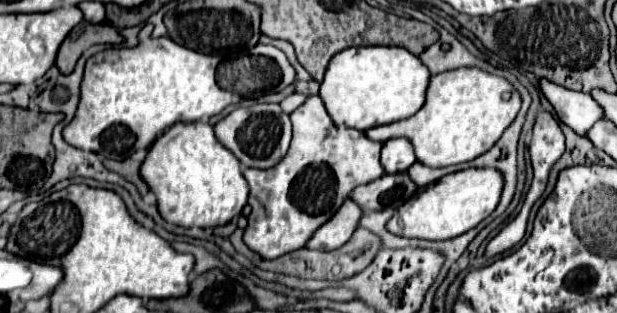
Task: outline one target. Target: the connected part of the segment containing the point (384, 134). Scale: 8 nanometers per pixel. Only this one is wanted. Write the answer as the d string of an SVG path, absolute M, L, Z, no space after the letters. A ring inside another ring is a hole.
M462 67L430 77L426 103L410 119L372 127L366 137L384 143L394 137L404 137L412 143L416 159L428 167L448 167L472 161L488 151L514 121L520 109L518 91L504 79L476 67Z

